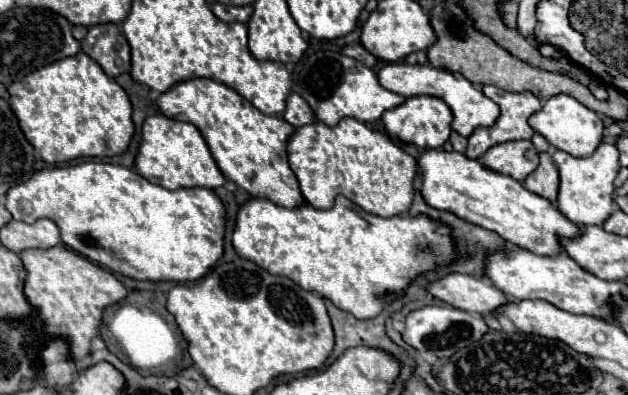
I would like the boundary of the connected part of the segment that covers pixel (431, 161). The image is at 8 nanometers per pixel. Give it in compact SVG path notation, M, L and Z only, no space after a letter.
M422 150L418 154L418 164L422 170L422 196L424 200L438 208L438 210L446 210L446 212L454 212L456 216L484 226L488 230L498 232L504 240L522 246L524 250L530 250L534 254L542 254L542 256L558 256L564 252L560 240L562 238L576 238L582 234L582 230L570 222L558 208L554 208L546 198L532 194L530 190L526 190L518 180L514 180L512 176L504 176L498 172L492 172L488 168L484 168L478 160L470 160L464 154L458 152L446 152L446 150Z

